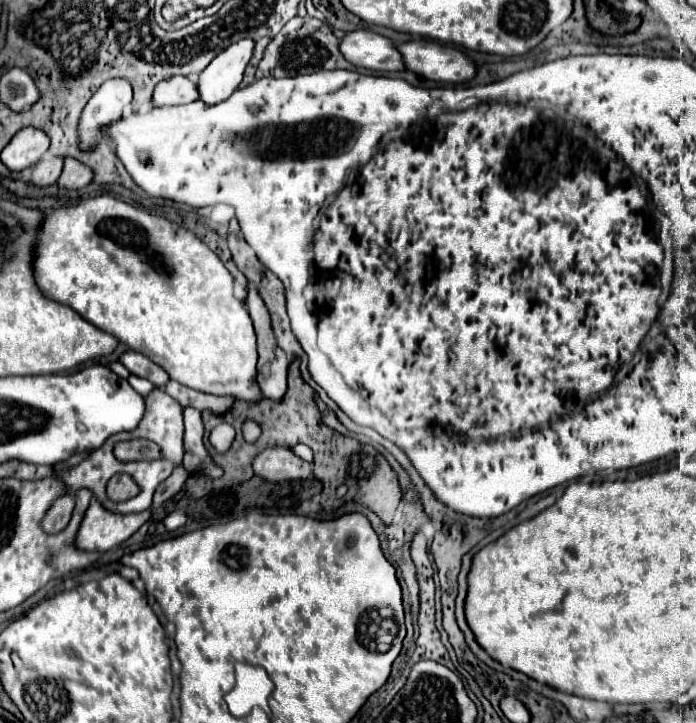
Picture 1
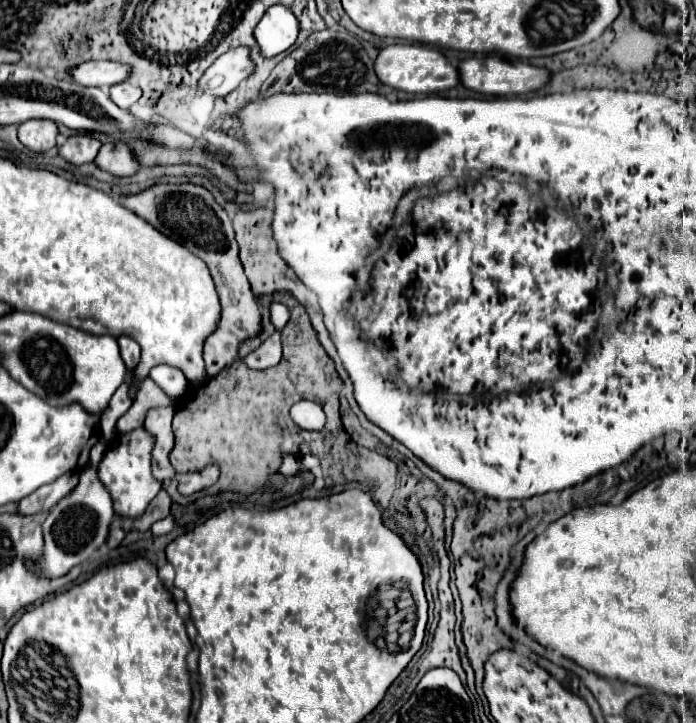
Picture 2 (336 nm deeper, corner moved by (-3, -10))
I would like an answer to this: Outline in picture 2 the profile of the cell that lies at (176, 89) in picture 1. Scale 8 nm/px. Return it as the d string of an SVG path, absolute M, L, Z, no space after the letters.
M239 46L219 56L215 64L205 72L199 86L207 94L225 96L233 92L253 72L255 72L255 62L251 58L249 46Z

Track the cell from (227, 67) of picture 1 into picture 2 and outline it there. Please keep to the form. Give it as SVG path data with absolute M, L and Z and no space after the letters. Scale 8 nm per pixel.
M273 4L255 28L255 38L259 42L263 56L277 56L295 44L299 36L299 20L291 6Z

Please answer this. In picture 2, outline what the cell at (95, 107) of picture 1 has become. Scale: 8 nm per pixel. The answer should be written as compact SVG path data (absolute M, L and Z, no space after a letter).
M121 82L111 86L111 100L119 106L119 108L131 108L139 98L141 98L141 88L133 82Z

